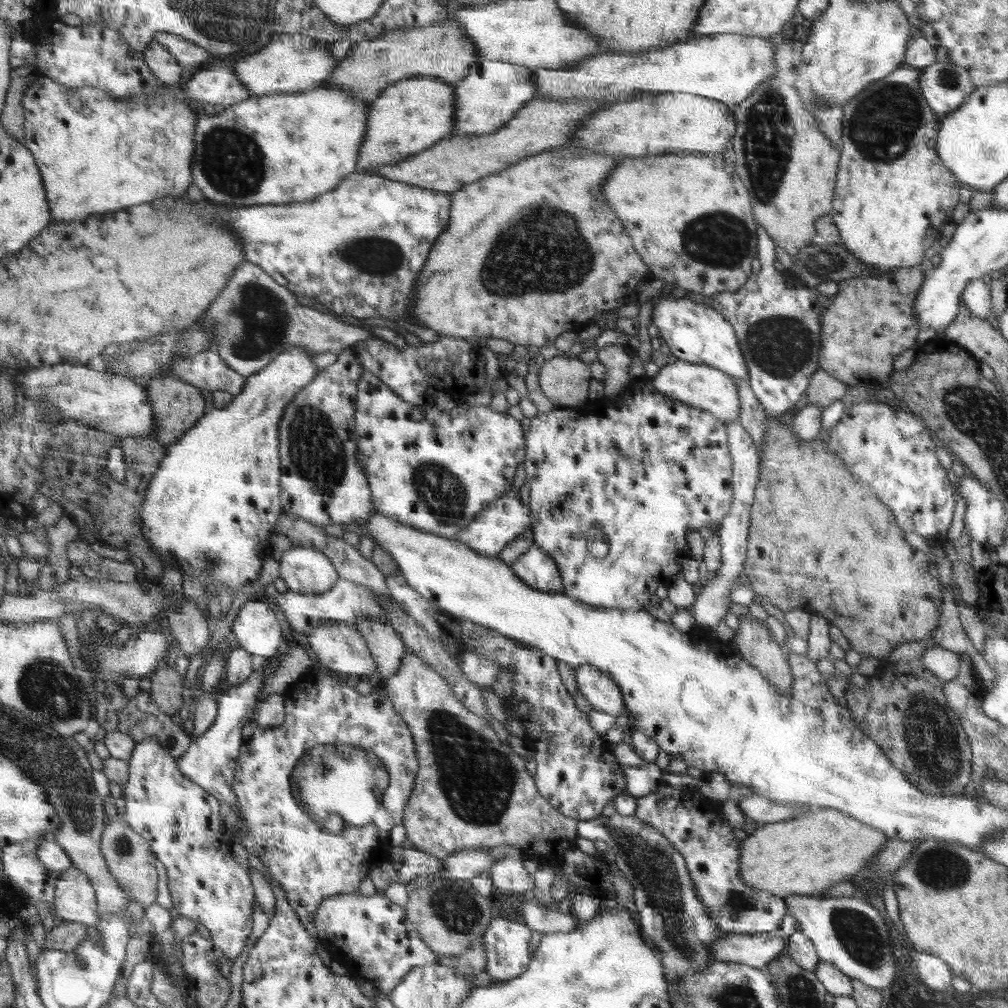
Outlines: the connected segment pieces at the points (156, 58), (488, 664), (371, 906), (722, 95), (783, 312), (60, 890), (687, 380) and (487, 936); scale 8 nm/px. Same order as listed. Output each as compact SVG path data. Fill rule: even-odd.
M151 42L149 49L144 49L142 53L144 61L158 80L167 85L180 84L181 69L178 61L162 44Z
M466 651L461 656L462 663L458 665L458 668L475 685L479 687L491 686L498 678L501 669L498 668L498 664L494 660L486 660L482 655L474 651Z
M338 894L326 900L313 918L316 934L332 956L350 976L359 981L372 981L386 994L392 992L410 970L433 965L441 958L425 944L420 932L408 917L405 907L380 896Z
M722 34L722 35L714 35L714 36L706 36L706 37L691 37L689 39L684 40L683 42L677 43L676 45L665 47L665 48L653 48L652 50L648 50L640 53L610 53L604 52L600 53L598 56L590 57L588 60L584 60L580 62L578 65L574 65L573 68L568 69L534 69L536 71L536 85L537 85L537 98L543 98L547 96L548 98L554 98L557 100L570 100L571 98L584 98L587 100L603 100L605 102L616 103L619 102L619 99L634 99L642 93L646 92L682 92L688 94L696 94L698 96L706 97L706 98L716 98L720 102L724 102L727 106L730 106L730 109L735 111L735 107L738 104L744 102L748 97L750 97L754 90L757 90L764 84L764 82L769 81L770 76L774 76L776 74L776 66L774 66L774 48L772 48L772 44L768 42L768 40L764 40L764 38L760 37L752 37L745 36L742 34Z
M760 228L759 237L758 258L762 265L760 272L753 274L742 288L734 292L718 293L709 300L711 307L728 319L736 331L751 376L747 382L756 400L763 406L768 417L778 419L794 408L794 404L802 398L810 376L818 370L818 356L821 356L821 306L816 292L804 292L804 286L800 286L798 277L786 276L786 271L780 274L778 270L774 270L775 242L766 229ZM804 326L808 330L808 340L812 342L812 350L808 350L808 354L804 350Z
M72 867L60 878L57 885L57 913L65 921L96 929L101 914L96 910L92 880L82 870Z
M676 360L663 366L658 374L651 379L653 389L663 396L671 397L686 405L709 411L710 414L721 419L724 424L732 424L740 420L740 399L738 399L738 382L717 367L706 363L686 362Z
M495 918L489 923L489 929L482 935L482 944L485 946L487 961L485 970L494 980L509 981L520 977L532 963L533 957L529 943L532 932L523 923L512 922L510 918Z

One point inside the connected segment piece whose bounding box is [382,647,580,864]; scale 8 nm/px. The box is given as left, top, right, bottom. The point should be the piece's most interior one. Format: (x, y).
(473, 792)

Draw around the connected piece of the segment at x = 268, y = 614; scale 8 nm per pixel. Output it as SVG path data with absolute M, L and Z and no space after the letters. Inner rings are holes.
M262 599L244 603L231 628L231 643L240 646L256 660L272 658L282 644L279 620Z

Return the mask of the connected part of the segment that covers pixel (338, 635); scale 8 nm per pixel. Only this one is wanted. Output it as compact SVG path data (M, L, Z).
M325 621L307 635L308 644L316 653L319 665L322 664L328 669L345 675L354 674L361 677L376 674L377 666L372 660L370 649L354 624L347 624L344 621Z

